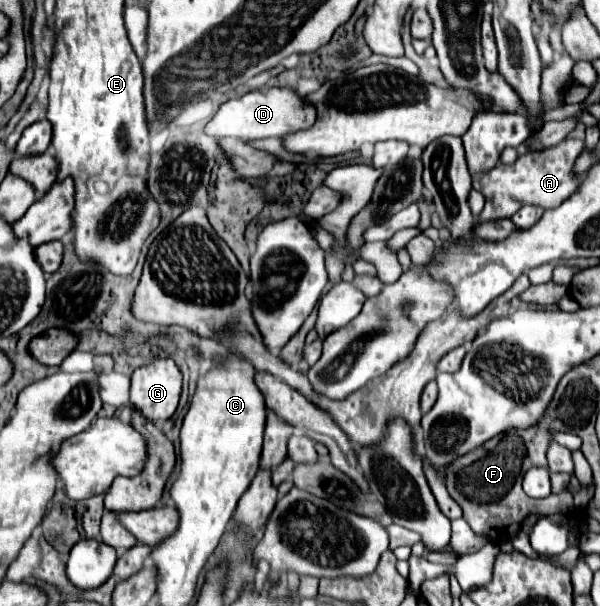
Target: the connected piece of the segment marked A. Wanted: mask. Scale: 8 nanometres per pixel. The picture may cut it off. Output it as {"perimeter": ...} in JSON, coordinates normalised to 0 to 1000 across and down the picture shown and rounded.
{"perimeter":[[[943,228],[927,244],[910,244],[907,251],[877,251],[877,254],[863,257],[863,264],[857,271],[843,274],[833,267],[833,271],[827,271],[823,281],[790,294],[787,310],[797,314],[810,327],[807,347],[797,356],[797,363],[850,360],[877,337],[900,340],[907,347],[933,340],[967,304],[967,290],[953,287],[953,274],[970,248],[973,248],[970,231]]]}

